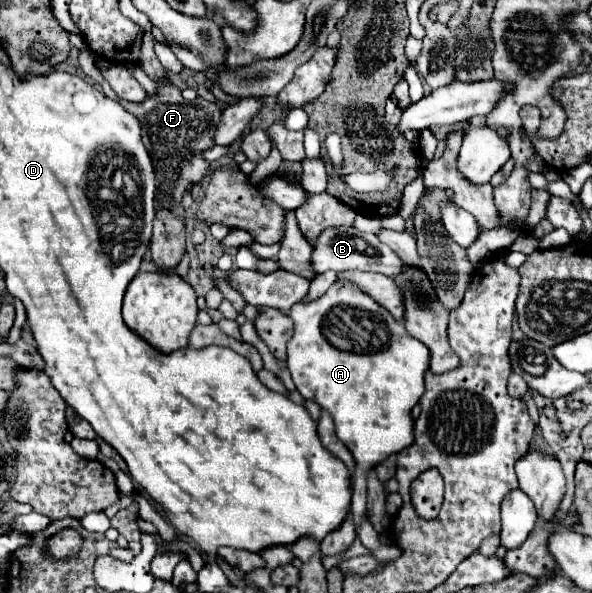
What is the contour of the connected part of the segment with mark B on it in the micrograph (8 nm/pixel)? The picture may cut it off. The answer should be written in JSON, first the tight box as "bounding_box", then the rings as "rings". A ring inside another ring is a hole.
{"bounding_box":[313,228,403,278],"rings":[[[329,228],[319,236],[317,246],[313,248],[313,268],[317,268],[319,274],[327,270],[367,270],[395,278],[403,270],[403,260],[375,234],[365,234],[355,228]]]}

